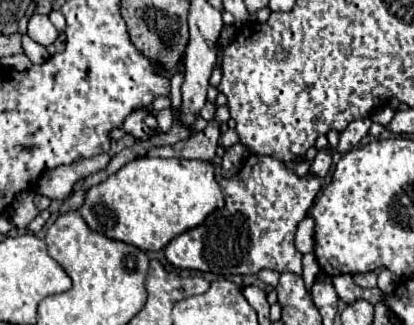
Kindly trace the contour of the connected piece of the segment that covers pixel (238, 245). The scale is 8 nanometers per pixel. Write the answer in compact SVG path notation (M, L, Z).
M249 156L247 164L231 180L219 178L225 194L225 206L215 210L201 226L173 238L167 248L167 260L179 270L201 270L221 276L257 274L263 268L277 272L303 274L303 254L295 250L293 238L297 224L307 216L325 178L317 174L297 176L273 156Z

